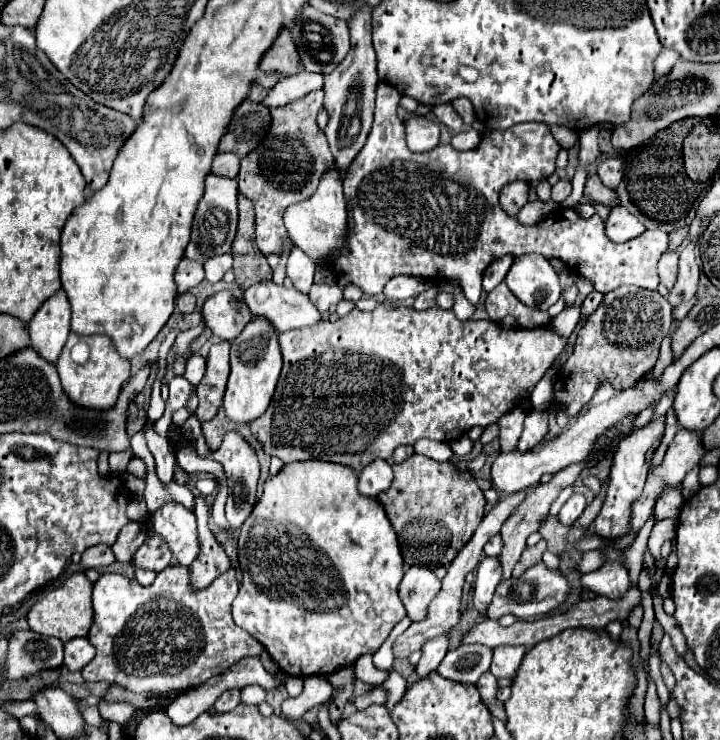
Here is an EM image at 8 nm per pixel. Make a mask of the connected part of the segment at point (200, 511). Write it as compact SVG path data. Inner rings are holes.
M195 499L195 515L197 515L197 527L199 527L199 539L201 539L201 553L189 567L191 575L191 589L201 591L207 589L219 575L223 575L231 563L225 555L223 547L215 541L213 533L209 531L209 505L203 499Z

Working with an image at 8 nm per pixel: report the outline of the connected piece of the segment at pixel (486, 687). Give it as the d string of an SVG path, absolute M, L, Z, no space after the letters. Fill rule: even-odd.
M485 672L476 683L476 687L485 701L485 705L489 707L489 711L505 723L505 711L501 707L501 703L495 699L495 691L498 691L497 678L490 672Z

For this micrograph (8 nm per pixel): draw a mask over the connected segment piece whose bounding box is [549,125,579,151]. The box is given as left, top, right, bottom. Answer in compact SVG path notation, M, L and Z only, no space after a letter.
M551 125L549 127L549 131L553 131L553 135L555 135L555 139L559 141L559 145L563 147L563 149L573 149L575 145L577 145L577 141L579 141L579 135L575 133L575 131L571 131L571 129L565 129L565 127L557 127L557 125Z

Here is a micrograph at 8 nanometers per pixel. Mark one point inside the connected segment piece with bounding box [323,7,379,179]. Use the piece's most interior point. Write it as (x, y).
(350, 90)

